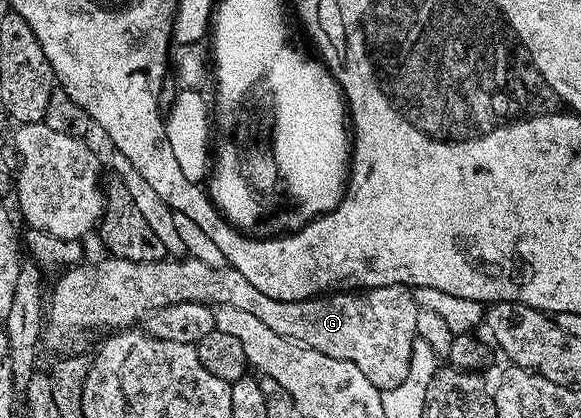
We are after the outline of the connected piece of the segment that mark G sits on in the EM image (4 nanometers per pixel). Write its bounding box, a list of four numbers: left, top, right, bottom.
[49,256,419,392]

